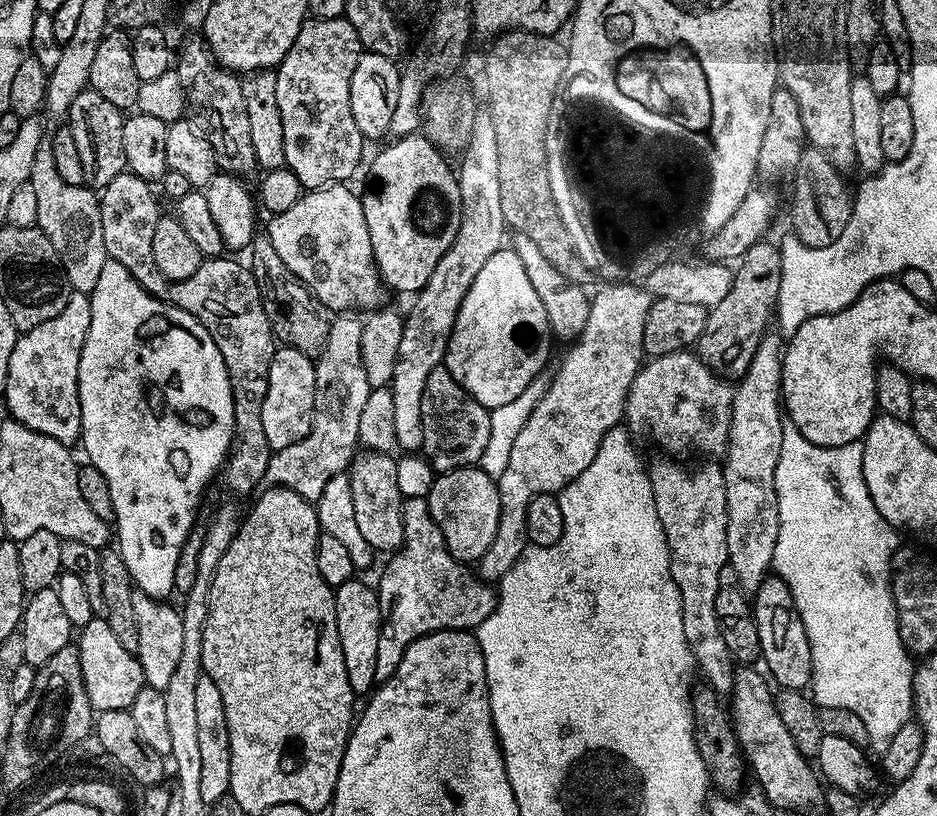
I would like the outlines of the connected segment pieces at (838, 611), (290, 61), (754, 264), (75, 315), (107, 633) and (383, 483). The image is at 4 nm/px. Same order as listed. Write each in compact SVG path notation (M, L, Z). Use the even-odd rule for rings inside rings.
M791 422L782 430L782 450L774 470L778 498L778 542L771 571L780 577L794 598L794 606L806 626L812 655L810 695L820 708L850 710L862 718L871 751L883 754L894 734L913 719L913 657L904 647L898 630L896 600L892 596L892 558L901 547L892 524L870 500L862 470L864 446L855 440L846 446L814 446Z
M308 18L305 19L304 25L298 30L298 38L294 38L294 46L290 46L290 50L275 69L276 81L278 82L278 114L282 114L282 142L286 142L284 162L286 167L298 176L298 182L306 190L323 188L337 182L348 182L348 179L355 174L356 167L360 164L360 155L364 152L366 138L360 133L358 126L354 126L354 118L350 114L350 78L354 78L354 66L358 66L361 51L362 45L358 38L358 30L354 30L354 26L350 26L348 19L318 20Z
M759 240L746 254L741 256L732 274L732 285L726 298L718 306L708 309L706 326L695 342L694 351L700 361L729 382L739 381L754 358L754 350L769 331L768 323L774 320L774 309L778 298L778 286L782 286L782 258L775 243Z
M73 292L72 297L62 306L62 314L50 318L50 322L42 322L42 326L34 326L34 330L17 335L16 345L10 354L10 366L6 374L6 386L2 396L8 403L7 415L11 419L22 422L30 430L38 434L46 434L66 446L72 446L80 440L80 391L78 390L78 366L82 346L86 342L86 334L90 330L90 314L92 301L87 292Z
M94 618L85 628L79 629L78 647L82 682L86 682L86 698L90 698L93 713L131 708L138 690L146 686L136 653L126 650L126 646L118 642L114 630L110 630L110 626L102 618Z
M357 451L352 457L352 463L347 471L350 478L350 494L354 494L354 519L358 522L358 530L362 538L370 542L370 546L377 552L391 554L402 546L404 531L402 530L402 497L398 490L397 457L387 452Z

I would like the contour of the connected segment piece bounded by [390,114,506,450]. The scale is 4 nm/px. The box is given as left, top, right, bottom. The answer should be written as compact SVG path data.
M480 114L477 115L476 121L474 122L474 126L472 127L472 133L470 134L470 138L468 139L468 147L463 151L462 157L464 156L464 161L461 162L460 168L458 164L458 179L460 182L460 225L458 226L458 234L454 238L454 242L450 246L450 250L446 254L442 254L442 262L438 262L438 266L434 266L434 274L430 274L430 278L426 282L426 286L421 288L419 292L415 293L414 299L416 300L412 304L412 309L409 312L406 312L404 316L404 329L402 330L402 342L398 342L398 362L394 362L394 374L392 375L392 382L391 382L391 390L392 390L392 397L394 398L394 434L396 435L396 442L397 445L401 449L404 450L416 450L420 448L420 443L422 442L422 390L426 390L426 378L430 374L430 370L434 370L435 368L441 367L444 363L444 355L448 352L448 343L450 342L450 334L454 330L454 322L458 318L458 310L462 306L462 298L466 298L466 290L470 290L470 282L474 282L474 278L478 278L478 270L482 270L482 266L486 266L486 258L490 258L490 254L494 254L499 250L499 248L505 247L506 240L504 240L504 232L506 232L506 225L504 219L502 218L502 207L501 207L501 187L498 186L498 142L494 139L494 122L492 121L491 115L488 114Z

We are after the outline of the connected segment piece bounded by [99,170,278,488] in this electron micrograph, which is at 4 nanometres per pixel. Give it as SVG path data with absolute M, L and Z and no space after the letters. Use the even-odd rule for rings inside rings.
M125 170L102 189L99 193L102 242L106 242L109 260L122 262L122 266L130 270L130 274L150 295L194 314L194 318L206 326L210 338L214 338L214 346L218 346L226 362L234 402L236 431L232 438L230 460L236 463L236 484L240 488L252 488L263 481L268 459L274 451L266 442L266 430L262 430L262 398L266 398L270 362L278 341L266 318L256 280L245 265L243 268L238 261L229 258L208 258L185 280L166 280L158 266L154 266L152 239L162 209L161 201L154 188L152 193L152 188L149 181Z

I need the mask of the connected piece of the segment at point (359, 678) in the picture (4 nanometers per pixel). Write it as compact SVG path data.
M359 578L347 580L335 589L338 642L342 642L342 659L346 661L346 678L353 693L368 694L373 691L378 662L378 634L382 623L380 598L375 587L363 584Z

